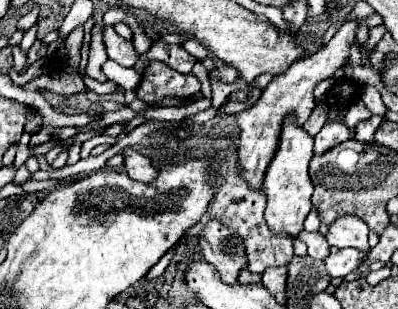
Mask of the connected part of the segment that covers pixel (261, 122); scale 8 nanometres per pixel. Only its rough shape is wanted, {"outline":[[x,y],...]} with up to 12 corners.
{"outline":[[357,20],[321,50],[275,76],[255,106],[235,114],[237,166],[259,190],[281,120],[303,126],[313,88],[349,58]]}

